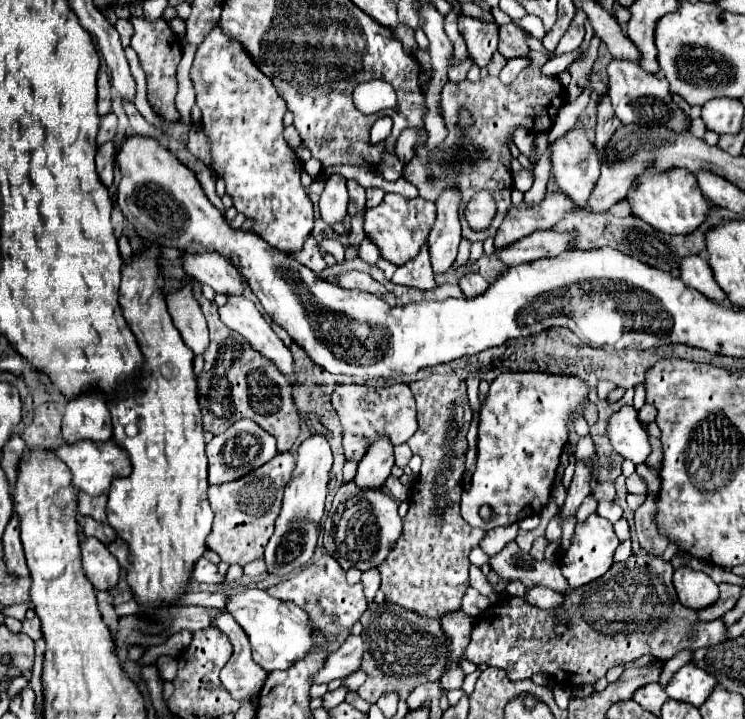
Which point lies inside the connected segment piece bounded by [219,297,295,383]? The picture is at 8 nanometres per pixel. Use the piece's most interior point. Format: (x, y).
(239, 313)

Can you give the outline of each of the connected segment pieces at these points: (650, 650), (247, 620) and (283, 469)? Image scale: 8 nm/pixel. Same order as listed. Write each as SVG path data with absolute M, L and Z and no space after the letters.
M639 549L623 563L613 563L611 569L601 575L601 579L587 583L585 587L571 589L571 593L563 597L563 609L569 611L571 621L567 623L569 627L565 635L557 635L553 631L555 619L549 611L529 605L523 597L499 599L479 615L471 633L470 644L464 653L465 659L476 665L505 669L511 681L529 679L535 673L549 673L557 683L577 687L585 683L597 683L597 679L605 677L607 669L613 665L625 665L643 655L651 655L655 659L671 659L681 649L711 647L727 641L727 623L723 619L711 623L699 621L695 610L681 605L673 587L671 563L665 561L663 555L653 555L645 549Z
M247 589L241 593L227 595L225 611L229 611L233 619L243 627L243 631L249 635L253 647L253 661L261 665L265 671L289 669L297 659L305 657L305 653L309 653L315 645L311 633L313 627L307 619L307 613L295 603L275 599L265 591Z
M277 453L277 457L261 465L259 469L251 471L249 475L243 475L237 481L209 487L209 503L215 513L215 521L207 537L207 547L215 551L221 557L221 561L229 565L237 563L245 567L251 561L263 559L265 545L273 535L273 523L279 515L283 487L289 481L293 463L295 463L295 455Z

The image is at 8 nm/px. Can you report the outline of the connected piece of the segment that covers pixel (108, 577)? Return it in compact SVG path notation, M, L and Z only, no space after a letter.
M89 537L81 541L81 555L83 555L83 569L87 579L97 589L113 589L119 581L119 563L113 559L111 551L97 539Z

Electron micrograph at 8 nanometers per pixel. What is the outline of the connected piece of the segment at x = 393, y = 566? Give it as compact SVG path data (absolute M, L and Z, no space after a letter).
M431 375L429 379L409 383L409 387L417 401L419 429L407 441L407 445L411 447L413 453L423 457L423 465L421 465L417 483L411 489L409 511L403 517L403 535L393 547L393 551L387 555L387 559L381 565L377 565L377 571L381 575L379 589L385 593L385 599L389 599L389 603L401 605L403 609L409 609L409 611L415 611L419 615L439 621L445 615L461 609L461 597L465 589L469 587L469 565L471 565L469 553L485 537L483 529L471 527L459 513L459 499L463 493L461 479L465 471L465 453L467 453L465 435L471 425L471 407L467 399L467 385L459 377Z

